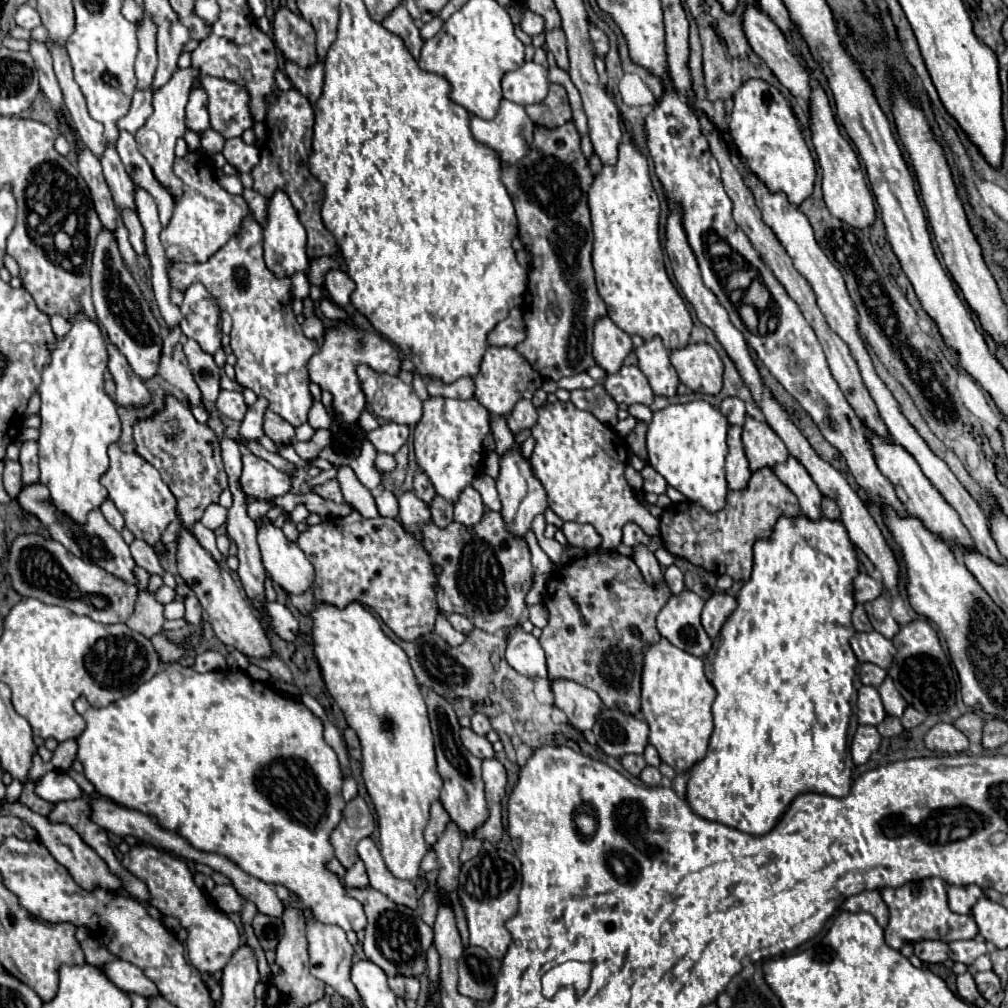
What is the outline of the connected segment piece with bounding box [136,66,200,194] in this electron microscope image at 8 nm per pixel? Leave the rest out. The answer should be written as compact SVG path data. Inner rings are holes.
M190 66L190 68L176 68L176 72L172 74L172 78L158 90L154 90L152 94L152 106L154 106L154 114L146 120L146 124L136 132L136 142L138 142L138 150L140 154L148 160L148 164L154 170L154 176L158 178L158 182L170 192L170 194L180 194L182 192L182 182L174 176L172 172L172 164L174 164L174 146L176 140L184 136L186 132L186 124L184 124L184 108L190 96L192 86L200 80L200 70Z

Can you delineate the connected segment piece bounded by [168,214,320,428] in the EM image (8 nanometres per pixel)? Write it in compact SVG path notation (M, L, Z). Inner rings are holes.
M252 214L244 216L242 226L234 238L230 238L208 262L204 264L182 264L176 262L168 268L170 286L186 292L186 286L202 282L206 290L214 296L220 310L226 310L232 320L230 346L238 358L236 380L250 388L256 396L264 396L270 404L268 408L280 414L294 428L308 420L312 408L308 360L320 350L316 340L302 334L296 314L292 310L294 288L290 276L278 278L266 264L262 256L264 234L260 222Z

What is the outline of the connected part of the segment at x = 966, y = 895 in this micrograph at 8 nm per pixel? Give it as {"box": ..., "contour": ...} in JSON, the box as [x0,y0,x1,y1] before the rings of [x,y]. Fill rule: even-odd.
{"box":[948,884,982,914],"contour":[[[976,884],[970,886],[948,886],[950,910],[956,914],[970,914],[976,900],[982,896],[982,888]]]}

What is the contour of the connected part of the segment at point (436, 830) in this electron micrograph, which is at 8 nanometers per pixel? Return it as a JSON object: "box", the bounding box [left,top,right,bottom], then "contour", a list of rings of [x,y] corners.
{"box":[424,802,450,844],"contour":[[[434,802],[432,808],[430,808],[430,820],[426,824],[426,830],[424,830],[424,838],[428,844],[436,844],[436,840],[442,836],[446,824],[450,822],[450,816],[446,814],[446,810],[442,808],[440,802]]]}

